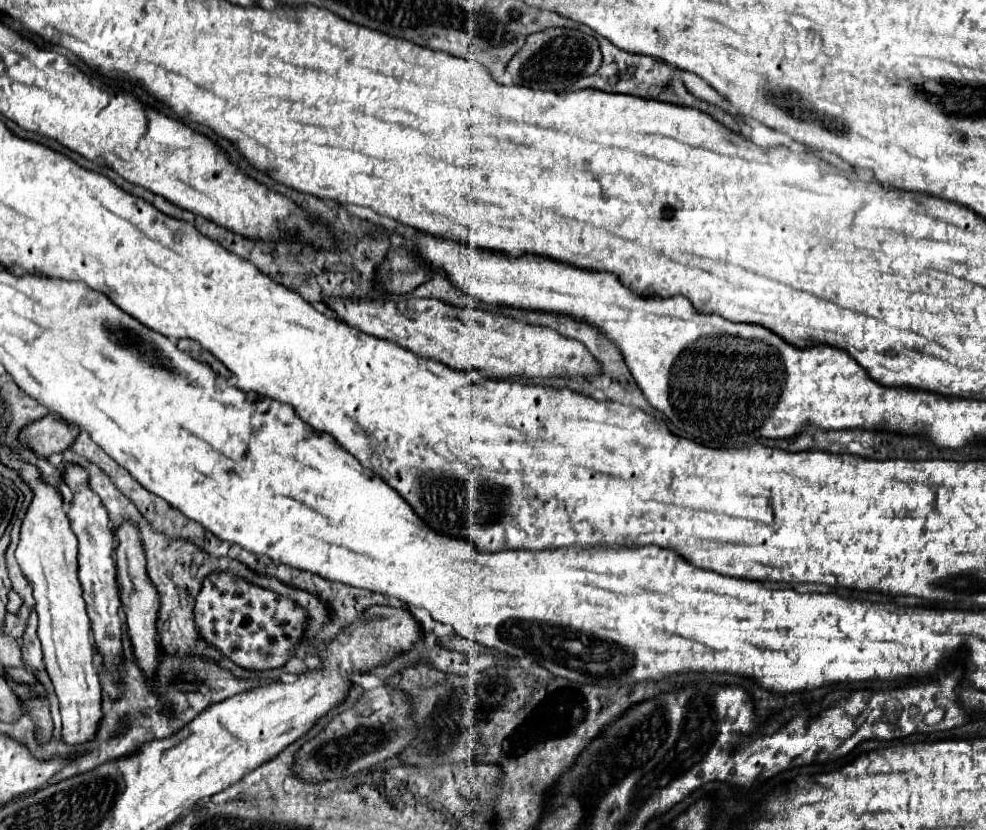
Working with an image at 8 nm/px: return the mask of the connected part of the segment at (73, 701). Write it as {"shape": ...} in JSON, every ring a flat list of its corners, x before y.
{"shape":[[2,450,2,462,16,468,20,476,34,490,34,500,26,512,20,532,20,544,16,548,16,560,34,588,34,610,38,612,38,638,44,650,46,672,54,684,56,698,62,714,62,736,66,744,84,744,94,738,100,710,100,682,94,668,94,646,90,636,90,618,86,614,86,602,82,598,82,586,78,582,76,560,76,536,70,530,70,522,64,510,62,496,42,482,40,472,20,462,14,454]]}

